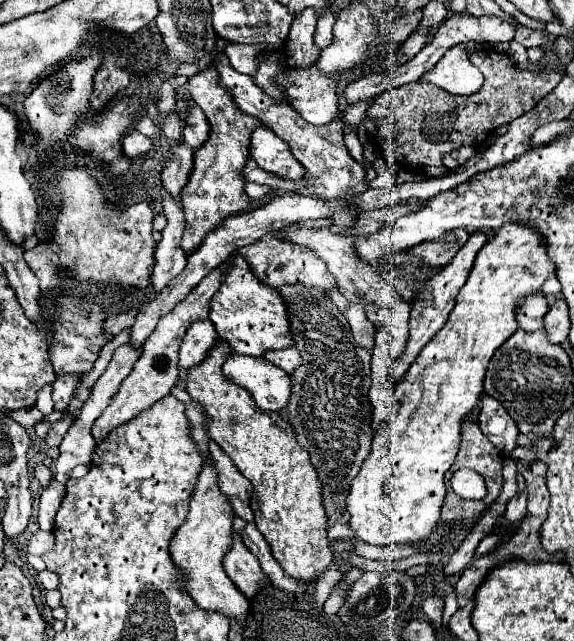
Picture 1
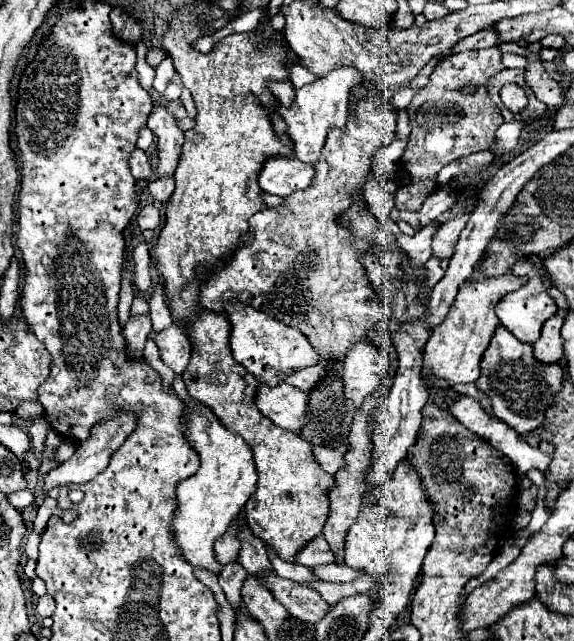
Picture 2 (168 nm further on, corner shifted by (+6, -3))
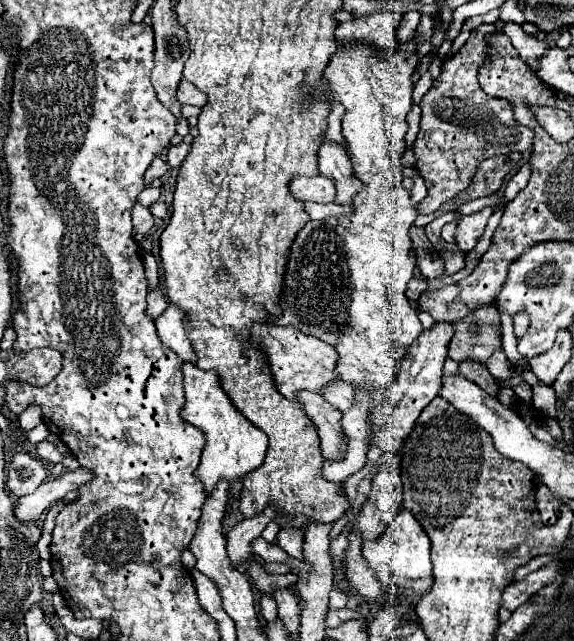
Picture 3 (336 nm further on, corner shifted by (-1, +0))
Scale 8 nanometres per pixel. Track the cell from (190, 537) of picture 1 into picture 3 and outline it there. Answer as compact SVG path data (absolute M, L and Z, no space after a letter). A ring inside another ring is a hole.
M193 363L183 365L185 379L185 405L181 409L181 417L203 431L205 447L201 455L201 463L193 473L201 483L207 495L213 493L219 481L227 481L229 485L241 481L247 473L255 471L263 465L267 451L267 435L251 425L229 401L225 391L219 387L217 375L213 371L201 371Z

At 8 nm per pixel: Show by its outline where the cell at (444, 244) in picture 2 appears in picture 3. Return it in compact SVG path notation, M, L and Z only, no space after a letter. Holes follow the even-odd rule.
M485 207L481 209L479 213L473 213L469 217L463 217L457 221L457 229L455 229L455 243L459 247L459 251L467 253L475 247L477 239L483 235L485 231L485 225L487 225L487 219L491 217L493 209L491 207Z

